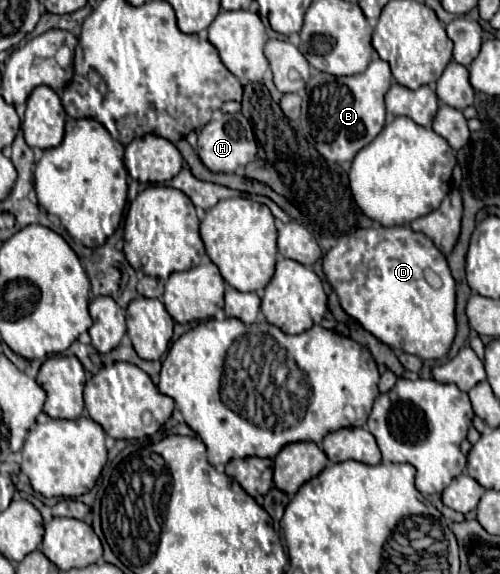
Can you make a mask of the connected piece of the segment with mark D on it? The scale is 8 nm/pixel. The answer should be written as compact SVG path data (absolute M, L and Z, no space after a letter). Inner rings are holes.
M410 227L358 229L352 235L340 237L338 245L324 255L322 269L328 283L334 287L342 309L350 317L354 317L368 333L372 333L380 343L416 355L420 359L442 359L448 353L456 335L456 321L454 321L456 287L446 257L424 233L414 233ZM424 269L432 269L434 273L440 275L442 279L440 289L432 289L426 283Z

